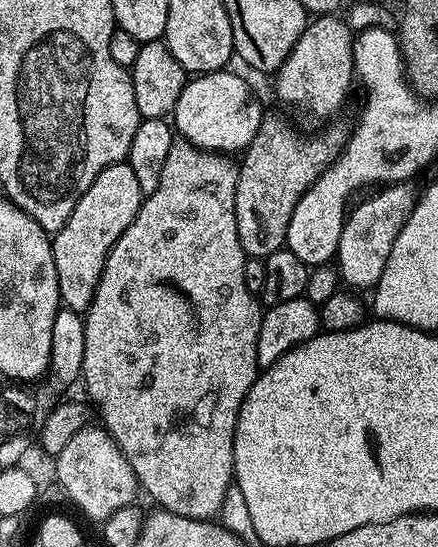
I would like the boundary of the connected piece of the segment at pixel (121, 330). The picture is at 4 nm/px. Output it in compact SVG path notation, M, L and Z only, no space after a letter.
M185 139L174 140L172 147L168 147L168 159L164 159L164 171L160 171L160 183L156 183L156 191L145 194L136 219L110 249L100 283L96 287L96 295L84 314L86 342L81 380L86 381L85 396L96 406L100 421L102 417L101 424L110 438L121 447L128 463L132 463L141 492L147 493L158 504L155 506L159 510L187 517L189 521L208 521L217 518L222 512L224 495L234 481L234 428L238 422L238 412L260 372L256 343L260 339L264 309L259 298L250 293L244 283L244 267L248 258L242 250L236 227L237 178L238 165L233 156L201 149Z

